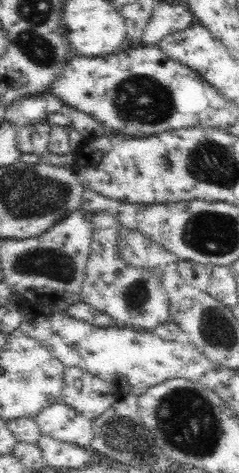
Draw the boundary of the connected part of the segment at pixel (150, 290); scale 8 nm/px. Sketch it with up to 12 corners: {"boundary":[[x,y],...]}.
{"boundary":[[91,218],[79,297],[116,324],[151,330],[173,320],[161,271],[125,262],[122,226]]}

